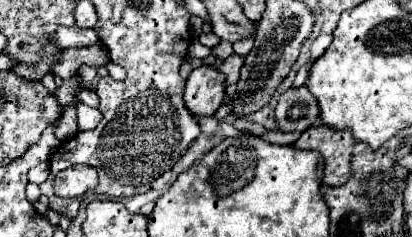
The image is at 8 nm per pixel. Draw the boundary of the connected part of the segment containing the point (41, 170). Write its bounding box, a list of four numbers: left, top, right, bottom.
[27,161,49,185]

